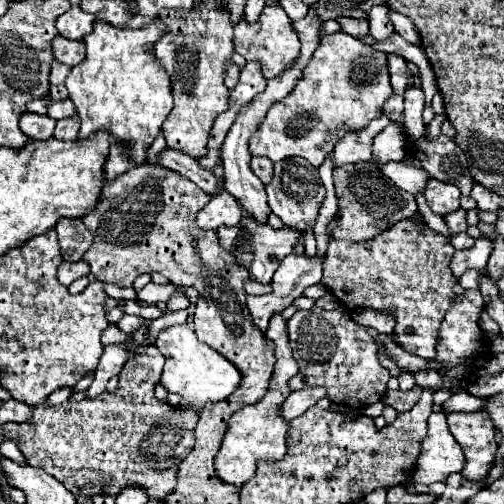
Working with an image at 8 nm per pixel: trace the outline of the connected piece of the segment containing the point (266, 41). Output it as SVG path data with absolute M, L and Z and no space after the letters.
M265 6L255 24L249 24L245 18L235 24L233 46L235 52L239 52L247 62L259 62L261 74L266 79L271 79L279 76L289 64L293 64L293 60L297 60L301 44L297 40L297 32L293 30L293 22L285 14L285 10L281 6Z

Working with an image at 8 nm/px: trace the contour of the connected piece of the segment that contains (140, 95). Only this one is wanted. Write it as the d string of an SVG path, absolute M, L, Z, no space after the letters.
M103 20L95 22L91 34L83 36L87 56L81 64L73 66L67 76L69 98L77 106L81 116L79 138L89 138L101 128L115 134L117 142L111 146L111 154L105 164L105 180L115 180L129 166L143 164L147 160L147 148L161 132L161 124L173 108L171 78L155 58L155 44L167 32L161 20L153 20L143 28L119 28Z

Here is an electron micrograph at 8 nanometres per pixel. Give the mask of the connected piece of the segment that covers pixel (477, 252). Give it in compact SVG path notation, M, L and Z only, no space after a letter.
M477 238L475 244L467 250L461 250L461 252L455 252L451 262L449 262L449 268L453 272L453 276L459 280L461 274L467 270L467 268L475 268L475 270L485 270L487 266L487 260L489 260L489 254L491 254L491 242L487 238Z

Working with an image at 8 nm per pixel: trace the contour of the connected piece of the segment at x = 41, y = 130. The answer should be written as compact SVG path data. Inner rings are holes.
M25 112L25 116L21 116L19 126L23 130L25 136L29 136L31 140L47 140L53 136L55 130L55 120L49 120L49 116L41 116L41 114L29 114Z

